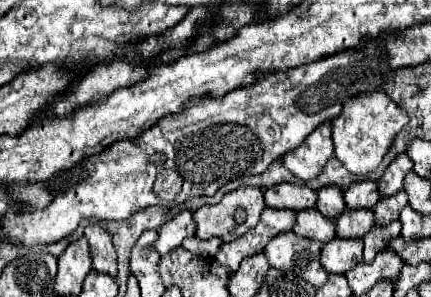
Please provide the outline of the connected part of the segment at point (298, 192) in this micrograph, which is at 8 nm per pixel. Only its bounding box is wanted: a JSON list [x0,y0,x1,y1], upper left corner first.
[264,182,318,212]

